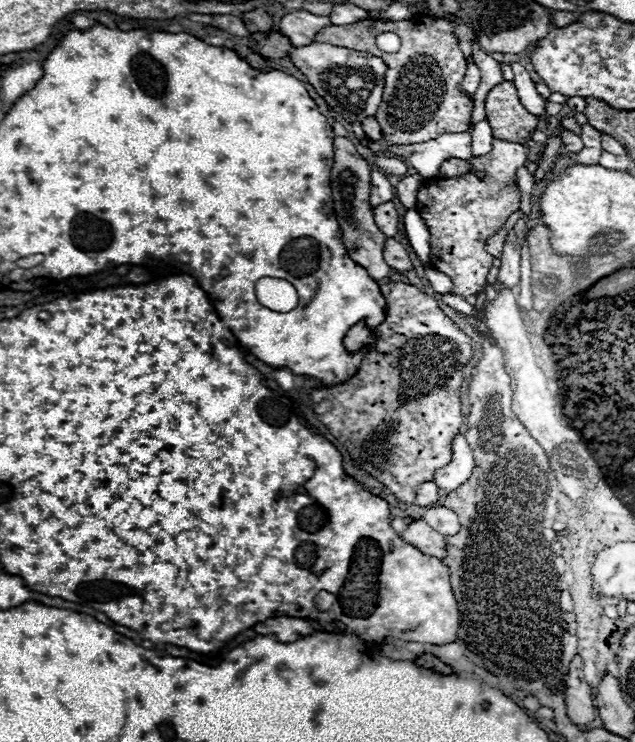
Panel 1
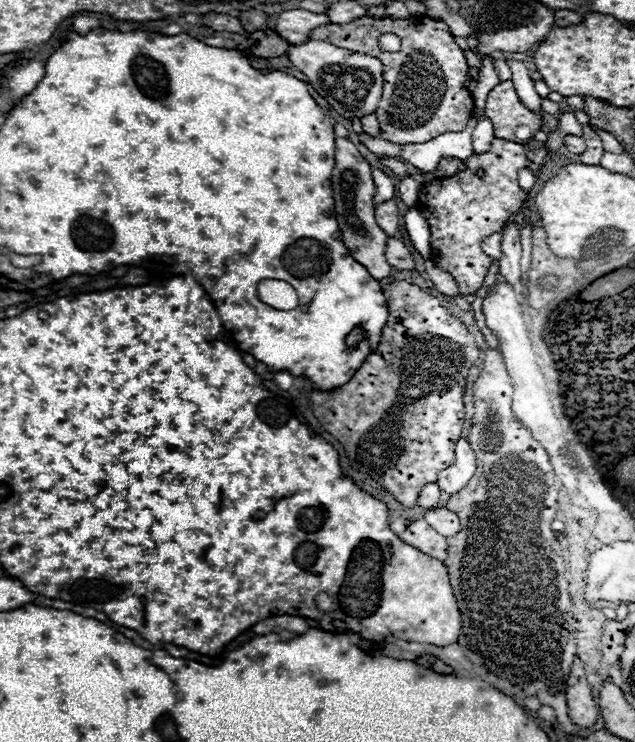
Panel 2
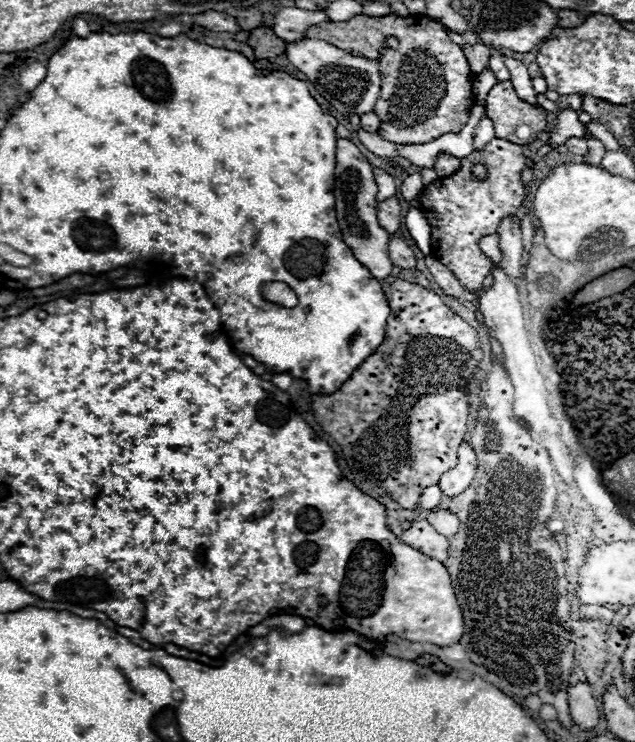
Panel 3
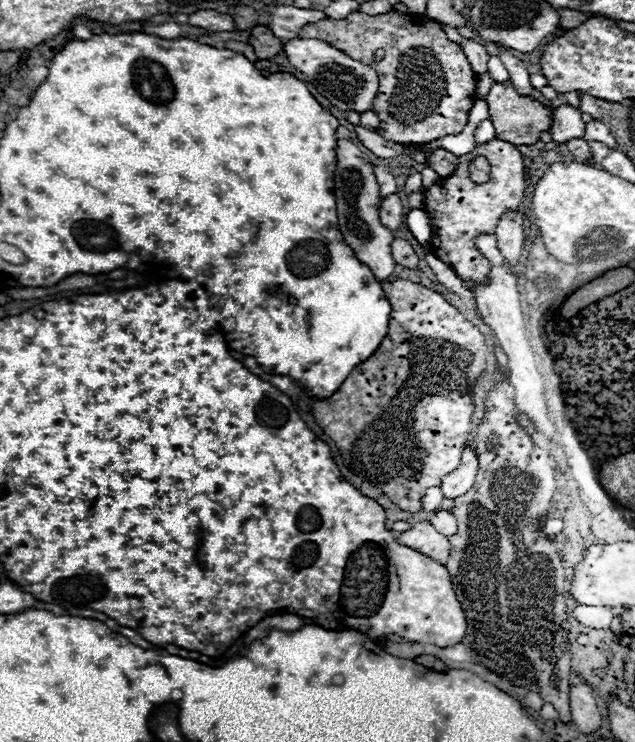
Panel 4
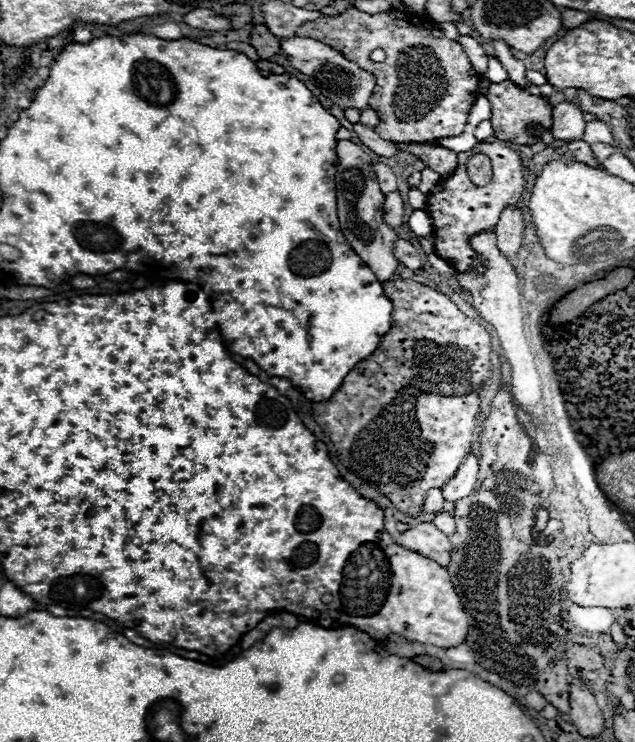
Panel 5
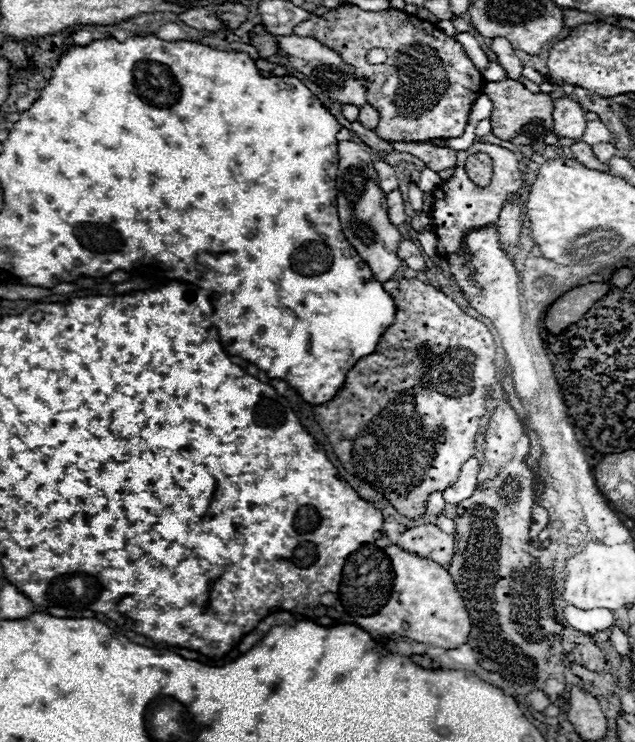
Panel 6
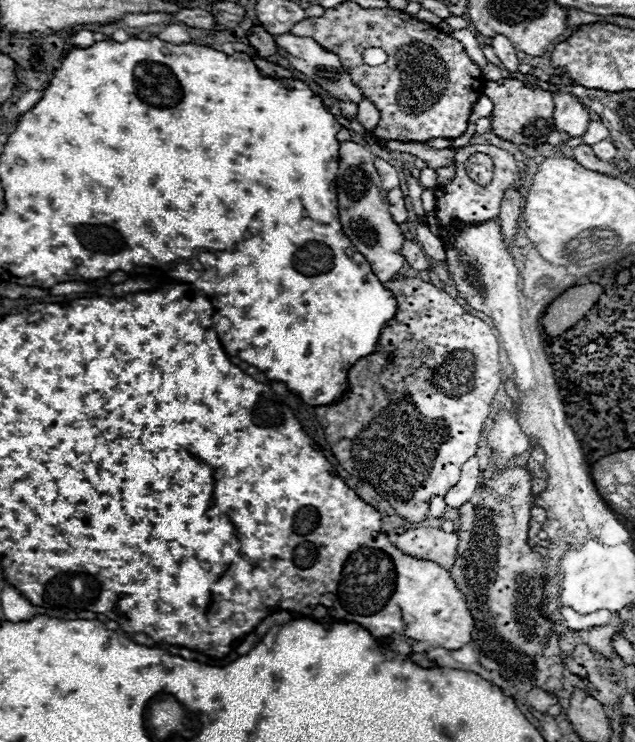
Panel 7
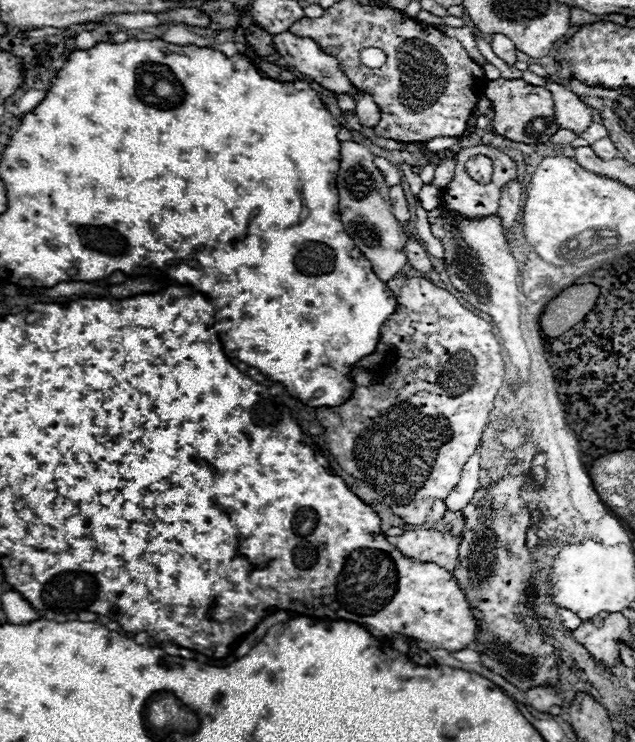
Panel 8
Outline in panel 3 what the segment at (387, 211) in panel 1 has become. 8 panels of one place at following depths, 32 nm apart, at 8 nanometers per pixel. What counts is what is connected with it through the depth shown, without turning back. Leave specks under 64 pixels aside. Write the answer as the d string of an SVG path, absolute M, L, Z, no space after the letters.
M396 196L384 200L378 204L378 222L384 230L390 230L390 234L394 234L400 228L400 200Z

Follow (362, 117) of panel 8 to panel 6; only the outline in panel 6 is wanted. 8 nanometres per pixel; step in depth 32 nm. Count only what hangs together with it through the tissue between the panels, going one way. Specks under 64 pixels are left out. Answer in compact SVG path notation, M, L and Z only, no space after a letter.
M366 102L366 104L362 104L362 106L360 106L358 120L362 122L362 126L366 126L366 128L374 130L374 128L376 128L376 124L378 124L378 120L380 120L380 116L378 116L378 110Z

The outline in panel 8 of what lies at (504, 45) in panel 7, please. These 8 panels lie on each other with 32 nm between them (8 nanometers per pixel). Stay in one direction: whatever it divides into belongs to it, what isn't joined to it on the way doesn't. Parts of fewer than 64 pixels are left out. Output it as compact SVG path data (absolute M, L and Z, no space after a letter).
M494 34L492 40L490 40L490 44L492 44L492 50L494 50L494 54L498 58L502 58L508 66L514 66L514 62L516 62L516 54L514 54L516 48L514 48L514 44L506 36Z

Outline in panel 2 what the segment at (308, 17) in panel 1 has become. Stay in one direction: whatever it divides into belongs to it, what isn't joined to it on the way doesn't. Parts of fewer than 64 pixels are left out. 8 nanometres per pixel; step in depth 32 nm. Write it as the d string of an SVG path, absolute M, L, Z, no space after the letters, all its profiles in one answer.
M292 8L292 10L284 10L278 20L276 20L276 34L286 38L290 44L302 44L306 40L310 40L310 30L326 24L328 14L314 14L310 10L300 10L300 8Z

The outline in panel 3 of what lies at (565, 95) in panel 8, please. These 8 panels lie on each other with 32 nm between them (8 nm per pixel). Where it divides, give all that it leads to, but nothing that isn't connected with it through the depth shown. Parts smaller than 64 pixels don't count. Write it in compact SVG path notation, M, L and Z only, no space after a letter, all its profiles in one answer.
M562 108L556 116L556 124L550 130L550 144L562 146L568 138L582 138L584 124L578 120L578 112L572 108Z

